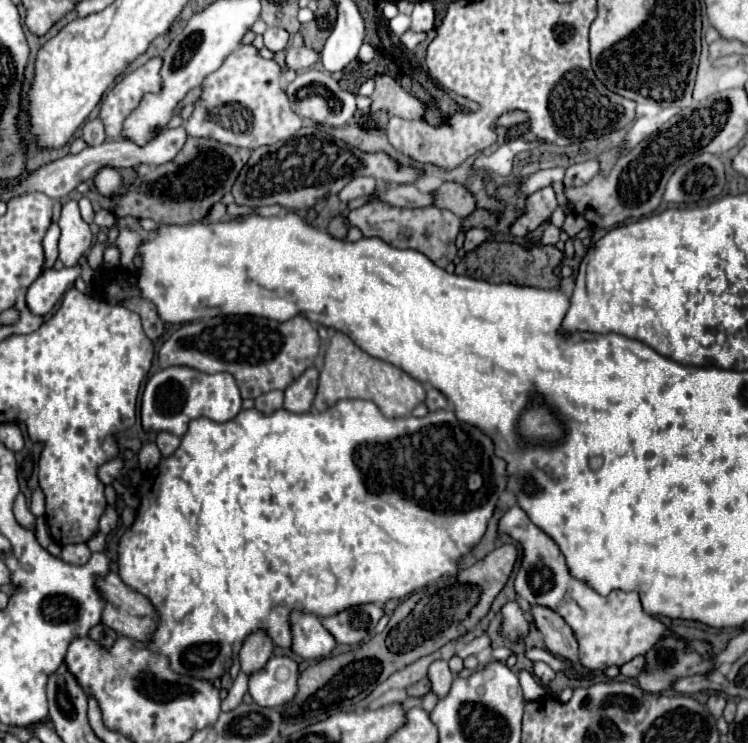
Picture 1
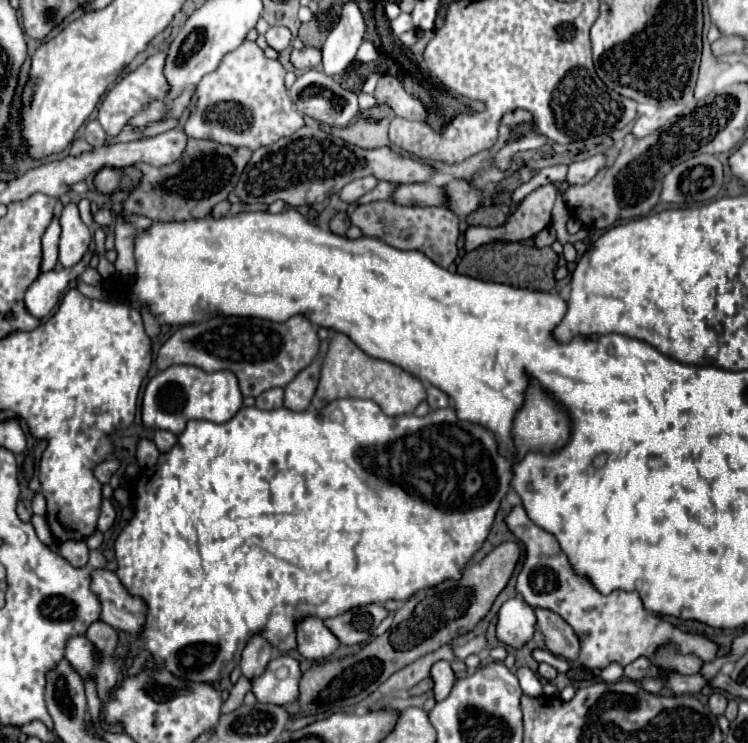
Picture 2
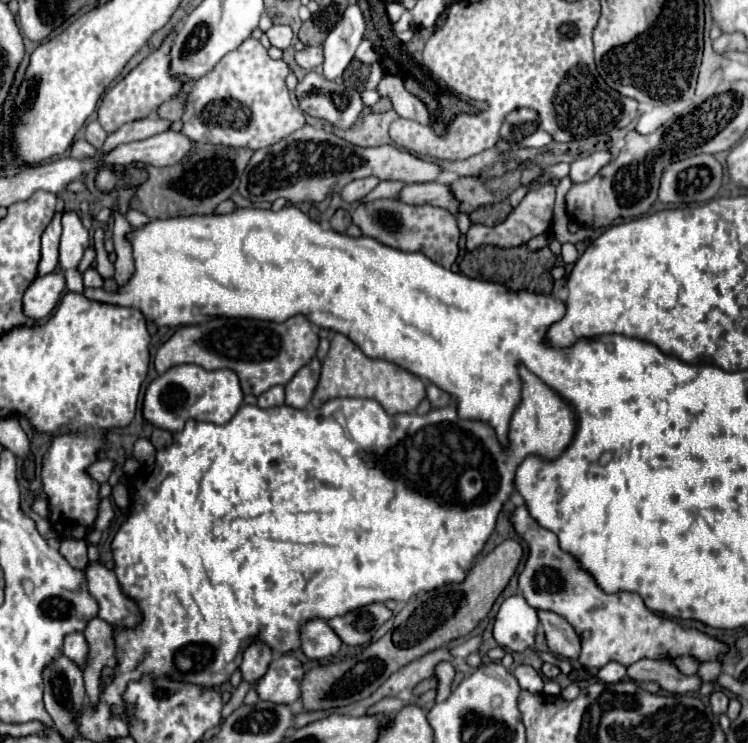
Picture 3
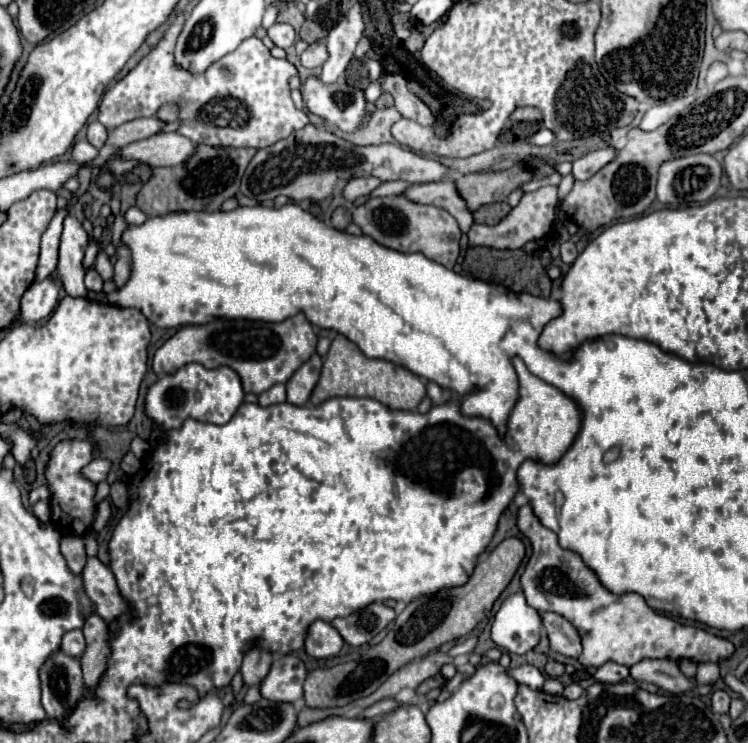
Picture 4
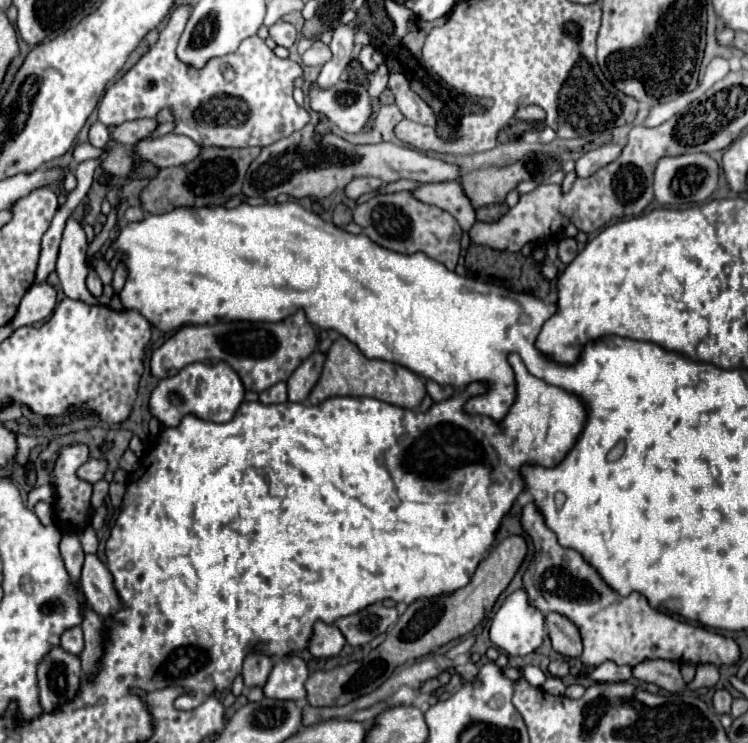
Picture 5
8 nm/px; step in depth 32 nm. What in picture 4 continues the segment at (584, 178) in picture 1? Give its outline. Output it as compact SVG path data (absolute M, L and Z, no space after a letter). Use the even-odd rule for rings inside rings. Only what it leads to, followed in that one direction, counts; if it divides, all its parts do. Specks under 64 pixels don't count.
M604 148L604 150L596 150L596 152L590 152L590 154L582 156L582 158L578 158L576 162L572 162L574 180L592 178L600 168L604 168L604 164L614 160L614 156L616 156L614 148Z

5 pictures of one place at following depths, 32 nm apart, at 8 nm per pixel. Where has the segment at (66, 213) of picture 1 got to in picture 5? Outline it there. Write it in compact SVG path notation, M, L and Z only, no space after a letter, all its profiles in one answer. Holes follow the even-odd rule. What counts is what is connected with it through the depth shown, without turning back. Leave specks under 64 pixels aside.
M68 218L62 234L58 264L56 264L60 286L68 298L78 298L88 304L108 306L114 294L111 284L104 286L103 294L99 298L94 298L86 288L86 276L88 276L86 248L88 248L88 240L80 222Z

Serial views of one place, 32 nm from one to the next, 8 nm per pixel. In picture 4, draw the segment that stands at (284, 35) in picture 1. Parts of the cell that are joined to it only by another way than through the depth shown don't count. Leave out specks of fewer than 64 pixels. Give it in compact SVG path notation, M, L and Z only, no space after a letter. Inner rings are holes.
M274 24L272 28L268 28L268 38L280 48L288 48L294 44L296 32L290 24Z

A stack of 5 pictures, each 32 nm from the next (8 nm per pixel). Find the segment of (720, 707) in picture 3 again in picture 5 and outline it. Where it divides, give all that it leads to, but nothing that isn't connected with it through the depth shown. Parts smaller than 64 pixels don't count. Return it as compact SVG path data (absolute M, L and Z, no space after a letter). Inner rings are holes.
M716 690L714 692L712 706L718 714L730 714L730 704L732 704L732 696L728 694L728 690Z

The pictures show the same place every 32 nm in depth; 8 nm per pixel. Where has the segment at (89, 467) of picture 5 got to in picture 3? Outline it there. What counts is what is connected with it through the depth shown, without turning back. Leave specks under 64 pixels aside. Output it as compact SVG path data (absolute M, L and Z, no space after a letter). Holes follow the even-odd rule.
M98 460L98 462L94 462L90 468L88 468L88 472L90 472L90 476L96 480L96 482L108 482L108 478L110 478L110 474L112 474L112 470L114 470L114 466L116 466L116 462L112 462L112 460Z

